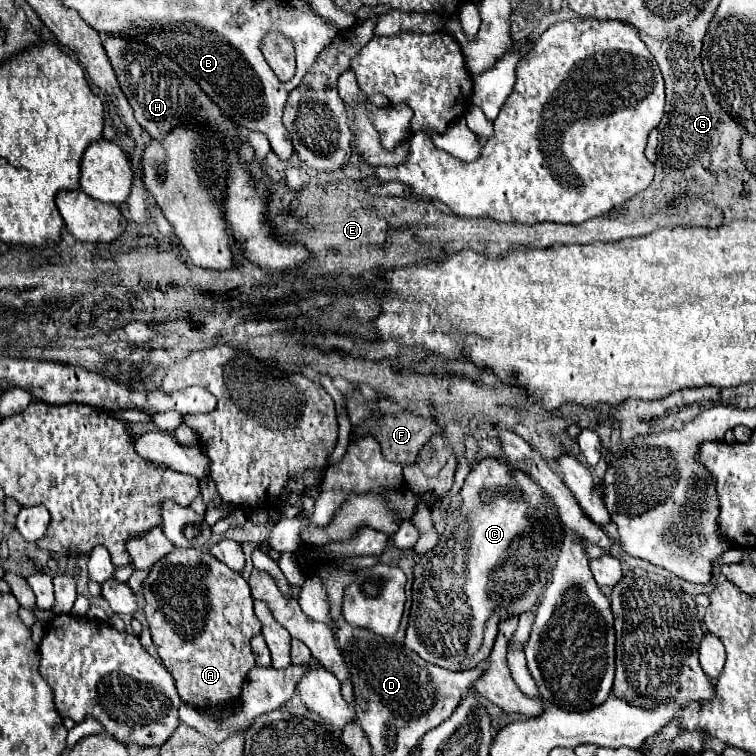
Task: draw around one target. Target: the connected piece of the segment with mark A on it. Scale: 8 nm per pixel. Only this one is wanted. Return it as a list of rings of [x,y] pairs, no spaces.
[[[175,548],[163,560],[151,566],[147,580],[143,582],[145,614],[151,628],[153,644],[165,664],[165,668],[175,678],[177,692],[185,704],[197,708],[209,706],[237,706],[241,694],[241,684],[255,660],[251,654],[251,638],[261,634],[261,622],[253,612],[253,596],[249,592],[247,580],[221,564],[215,556],[193,548]]]

